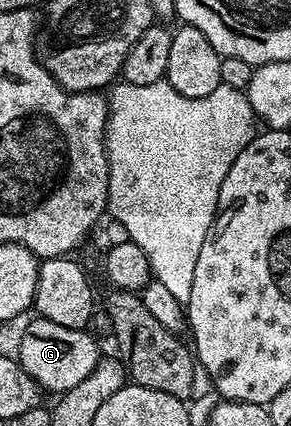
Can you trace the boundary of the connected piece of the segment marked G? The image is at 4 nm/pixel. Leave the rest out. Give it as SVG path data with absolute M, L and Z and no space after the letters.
M34 318L18 344L16 359L23 370L47 393L67 392L72 390L72 386L84 382L84 378L88 378L88 374L92 374L92 370L98 365L98 344L88 333L89 331L80 328L56 326L56 322Z

